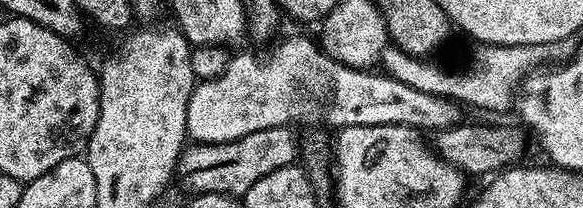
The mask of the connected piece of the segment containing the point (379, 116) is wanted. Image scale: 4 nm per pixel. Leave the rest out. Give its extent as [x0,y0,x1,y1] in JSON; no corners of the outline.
[187,35,463,143]

